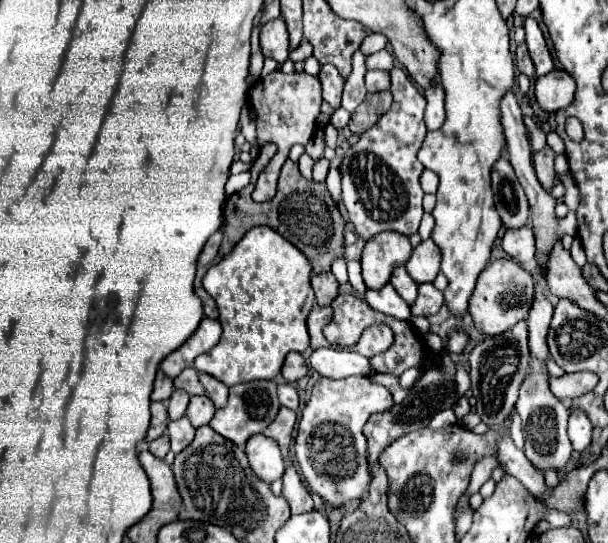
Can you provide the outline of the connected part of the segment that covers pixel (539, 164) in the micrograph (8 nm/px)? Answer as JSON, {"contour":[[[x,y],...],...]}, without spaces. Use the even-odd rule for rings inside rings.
{"contour":[[[546,146],[544,150],[536,152],[532,156],[532,164],[534,164],[534,170],[536,170],[538,182],[542,184],[542,188],[546,192],[550,192],[554,188],[554,178],[556,178],[556,172],[554,172],[554,152],[552,152],[552,148]]]}

